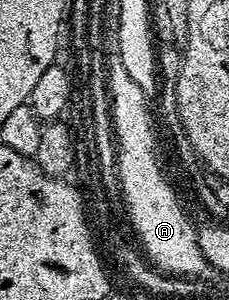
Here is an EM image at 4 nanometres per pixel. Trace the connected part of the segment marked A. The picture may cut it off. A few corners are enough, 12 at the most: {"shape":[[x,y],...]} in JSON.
{"shape":[[116,33],[100,55],[116,176],[139,246],[164,272],[206,275],[193,220],[158,175],[143,91]]}

